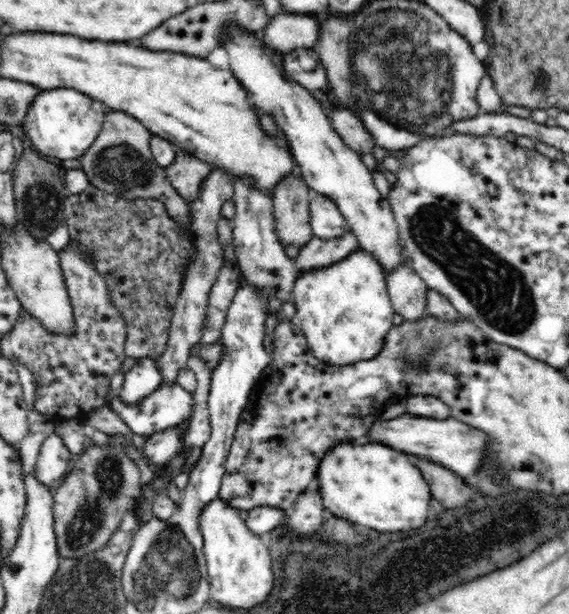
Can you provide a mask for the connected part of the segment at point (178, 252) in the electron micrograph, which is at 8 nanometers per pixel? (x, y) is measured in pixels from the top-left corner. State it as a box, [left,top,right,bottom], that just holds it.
[63,184,193,361]

